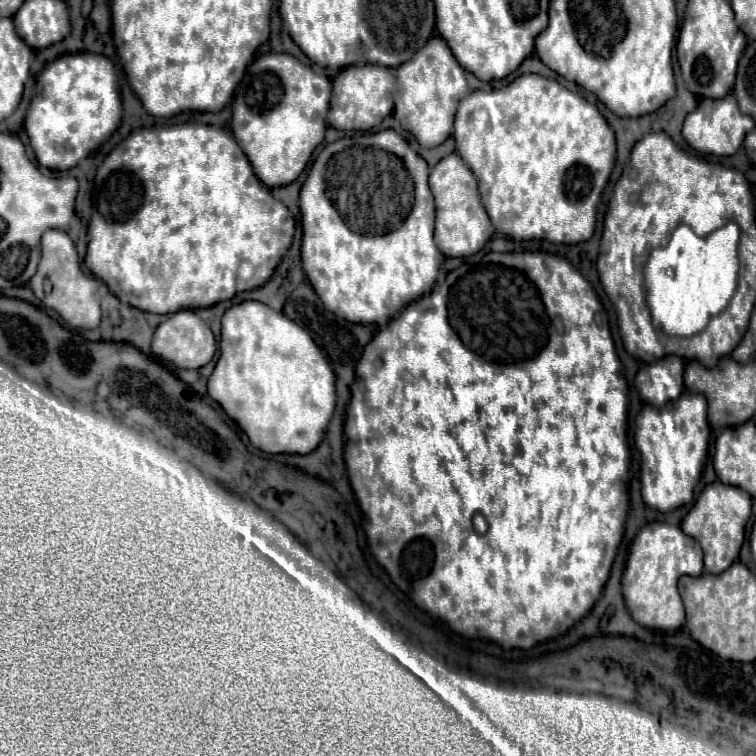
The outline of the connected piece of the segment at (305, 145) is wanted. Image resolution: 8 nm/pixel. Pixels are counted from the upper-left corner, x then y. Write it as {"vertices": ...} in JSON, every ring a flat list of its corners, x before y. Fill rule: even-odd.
{"vertices":[[267,53,249,65,235,91,231,131,249,157,255,175,267,187,293,183,311,159,313,149,323,143,329,95,331,81,293,55]]}

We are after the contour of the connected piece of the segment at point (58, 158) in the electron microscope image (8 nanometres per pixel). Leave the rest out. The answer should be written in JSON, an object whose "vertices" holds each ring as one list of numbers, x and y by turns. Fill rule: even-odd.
{"vertices":[[93,53,61,55,37,77,37,93,27,109,25,131,37,161,43,167,65,171,113,135,121,113,123,107,111,59]]}

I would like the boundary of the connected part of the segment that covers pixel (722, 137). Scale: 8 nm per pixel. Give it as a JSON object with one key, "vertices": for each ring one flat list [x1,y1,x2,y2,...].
{"vertices":[[727,95,725,99,703,99,699,107,687,115,683,123,683,137,695,151,723,157,723,155,733,155,741,147,745,135,751,129,753,129,753,119,739,111,733,95]]}

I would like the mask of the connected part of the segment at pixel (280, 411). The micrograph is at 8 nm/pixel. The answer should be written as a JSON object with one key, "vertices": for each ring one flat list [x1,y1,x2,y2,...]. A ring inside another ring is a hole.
{"vertices":[[243,301,225,311,221,323,219,361,209,377,209,397,239,423,251,443,265,453,307,455,319,447,335,411,335,373,311,335,287,315,259,301]]}

